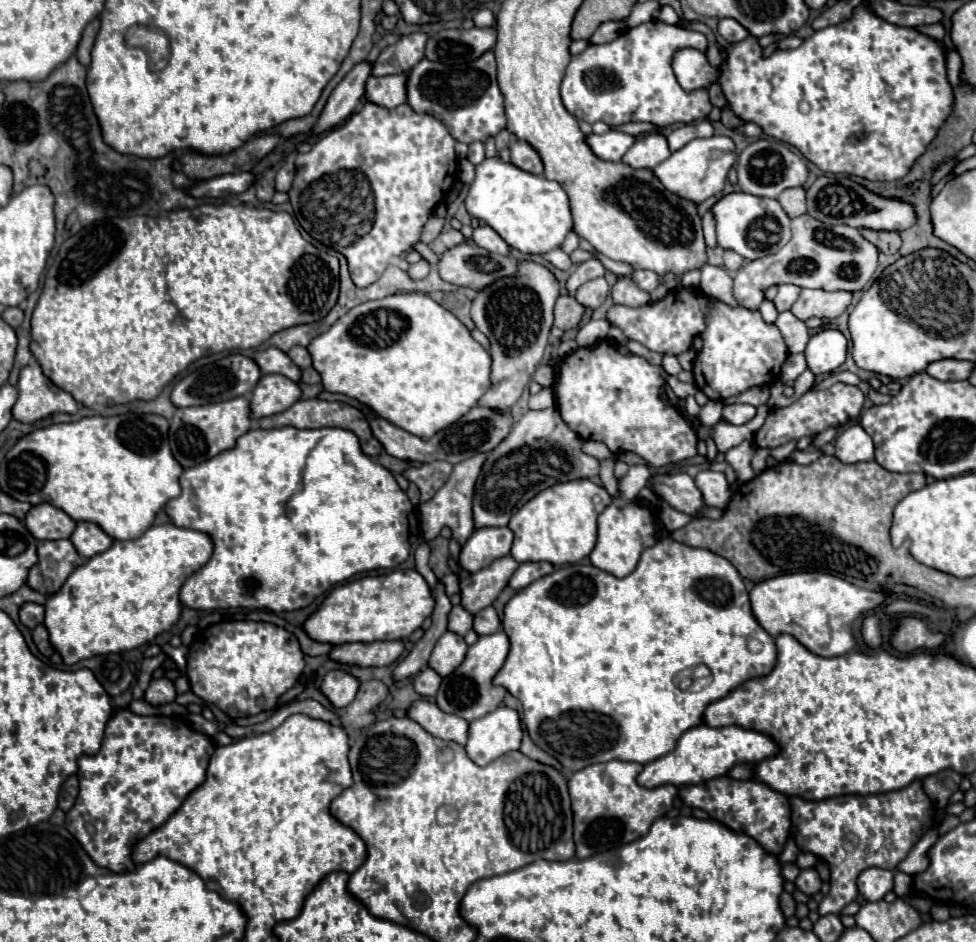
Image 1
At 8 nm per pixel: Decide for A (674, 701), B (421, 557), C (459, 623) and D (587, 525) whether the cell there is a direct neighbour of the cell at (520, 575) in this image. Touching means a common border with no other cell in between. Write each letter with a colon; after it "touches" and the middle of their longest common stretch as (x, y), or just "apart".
A: touches (536, 580)
B: apart
C: apart
D: touches (538, 561)

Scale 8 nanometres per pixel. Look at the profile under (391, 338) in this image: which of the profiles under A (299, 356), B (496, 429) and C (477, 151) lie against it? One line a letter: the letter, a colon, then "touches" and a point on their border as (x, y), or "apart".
A: touches (311, 355)
B: touches (413, 433)
C: apart

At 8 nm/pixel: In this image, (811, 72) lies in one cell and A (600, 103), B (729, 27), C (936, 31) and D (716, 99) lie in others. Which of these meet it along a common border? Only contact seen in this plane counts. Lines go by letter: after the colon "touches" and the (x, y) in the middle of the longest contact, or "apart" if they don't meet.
A: touches (675, 74)
B: touches (741, 40)
C: touches (927, 35)
D: touches (721, 89)

